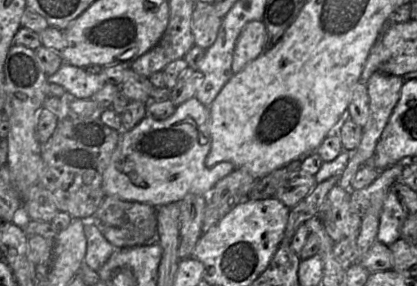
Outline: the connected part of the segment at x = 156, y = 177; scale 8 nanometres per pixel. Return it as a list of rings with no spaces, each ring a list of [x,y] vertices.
[[[196,96],[177,106],[167,119],[156,119],[147,114],[131,130],[120,131],[117,146],[103,174],[103,190],[106,196],[147,203],[154,207],[179,202],[190,193],[207,196],[219,180],[236,169],[231,162],[220,162],[211,168],[207,167],[205,160],[210,147],[210,109]]]

